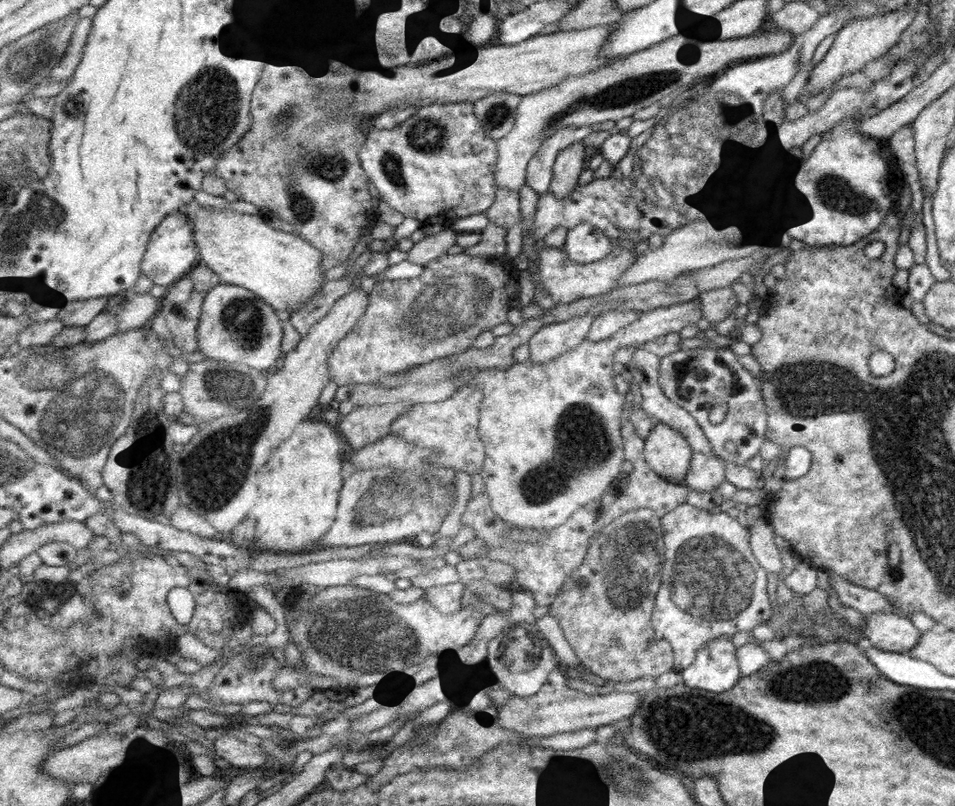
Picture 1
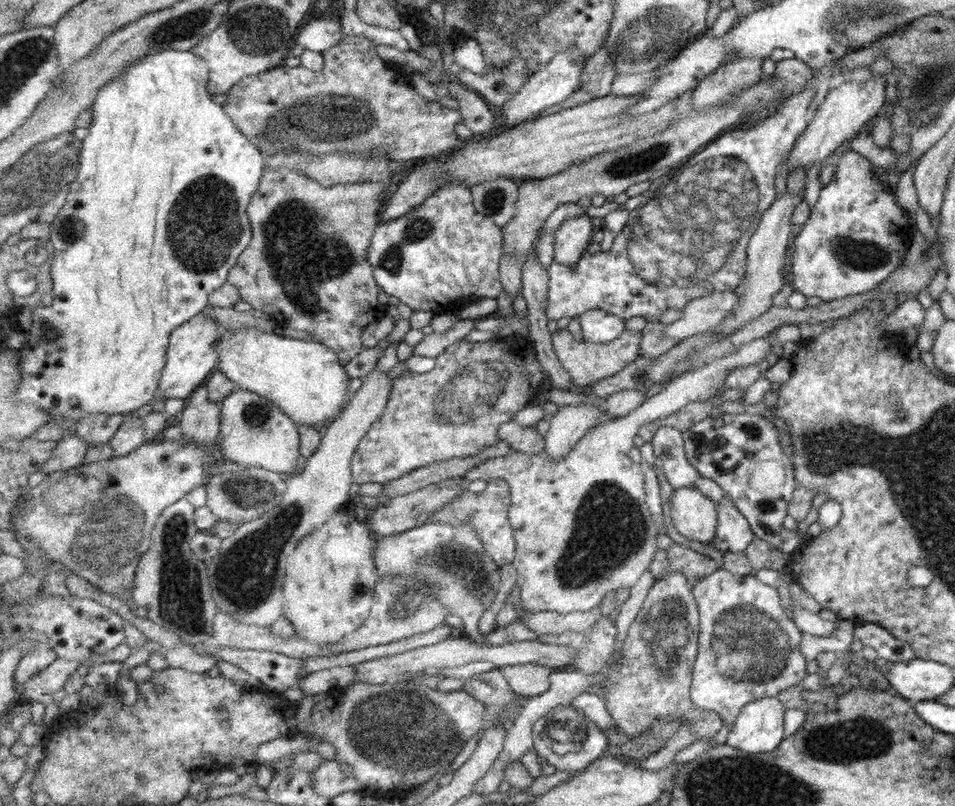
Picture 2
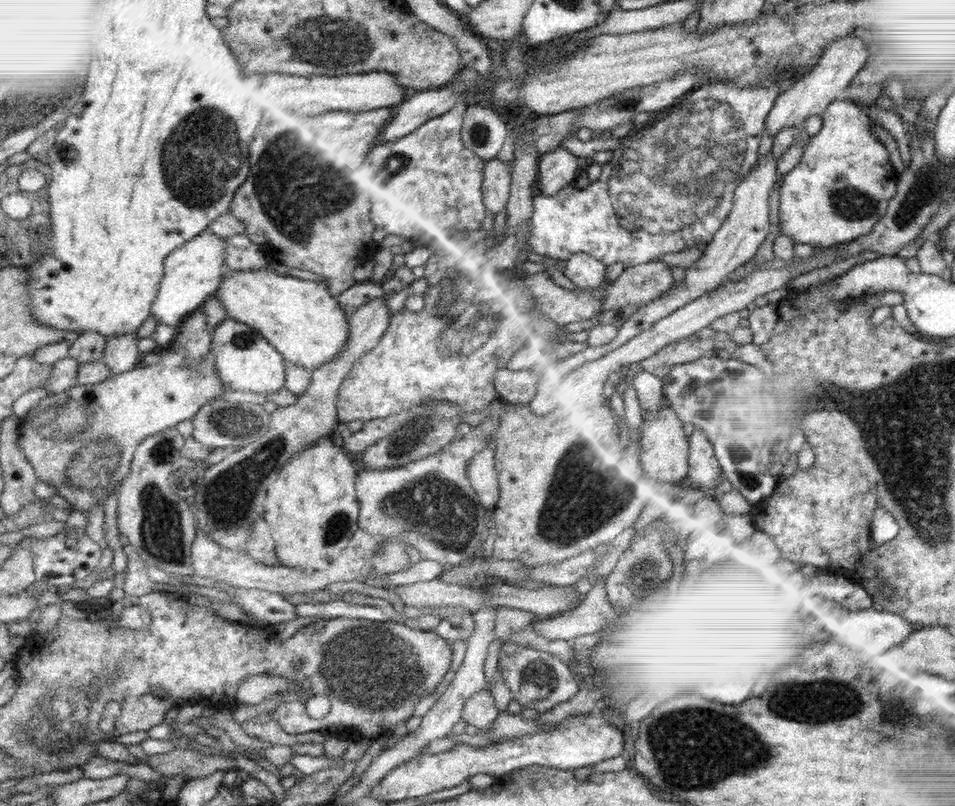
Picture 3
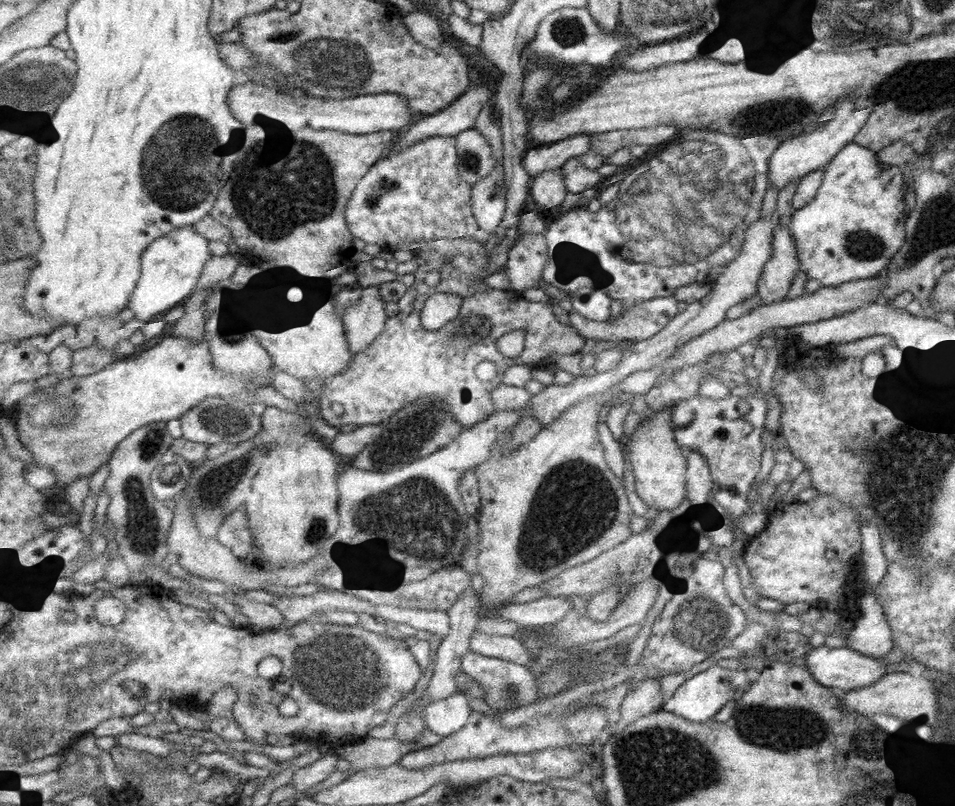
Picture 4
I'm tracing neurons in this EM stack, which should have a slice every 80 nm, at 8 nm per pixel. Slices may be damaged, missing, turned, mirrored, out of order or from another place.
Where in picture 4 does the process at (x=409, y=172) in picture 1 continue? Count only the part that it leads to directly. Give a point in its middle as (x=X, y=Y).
(x=417, y=196)

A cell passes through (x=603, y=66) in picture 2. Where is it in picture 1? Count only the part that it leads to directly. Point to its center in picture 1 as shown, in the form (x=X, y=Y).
(x=598, y=10)

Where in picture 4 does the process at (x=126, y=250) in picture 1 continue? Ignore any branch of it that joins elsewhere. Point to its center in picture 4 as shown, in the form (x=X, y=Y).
(x=144, y=146)

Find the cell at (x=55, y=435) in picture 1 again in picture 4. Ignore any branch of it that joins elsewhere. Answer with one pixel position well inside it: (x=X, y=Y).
(x=74, y=428)

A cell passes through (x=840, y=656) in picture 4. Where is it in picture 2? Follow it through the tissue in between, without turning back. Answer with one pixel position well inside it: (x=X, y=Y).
(x=915, y=679)

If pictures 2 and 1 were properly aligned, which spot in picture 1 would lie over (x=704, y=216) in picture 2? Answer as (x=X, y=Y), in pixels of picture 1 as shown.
(x=704, y=148)

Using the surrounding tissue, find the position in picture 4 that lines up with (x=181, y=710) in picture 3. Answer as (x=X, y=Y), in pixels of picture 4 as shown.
(x=152, y=706)

